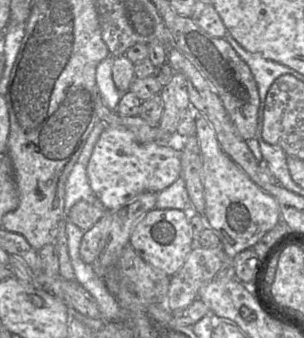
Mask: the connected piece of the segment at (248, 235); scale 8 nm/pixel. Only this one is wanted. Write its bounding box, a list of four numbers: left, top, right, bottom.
[195,113,280,280]

